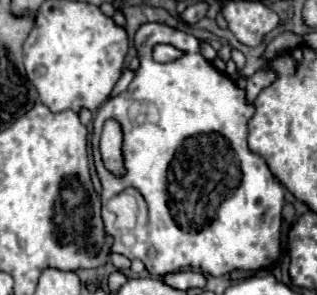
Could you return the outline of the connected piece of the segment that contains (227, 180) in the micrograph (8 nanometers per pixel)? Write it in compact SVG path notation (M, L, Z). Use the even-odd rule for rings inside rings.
M143 23L135 33L133 43L137 47L141 65L135 71L129 89L105 101L97 111L91 143L95 167L103 185L101 195L117 195L125 187L145 191L149 223L145 231L139 231L139 251L129 251L120 242L114 242L111 253L121 253L129 259L141 259L153 277L181 269L193 269L221 277L235 269L257 271L275 263L281 257L279 231L285 189L275 181L267 163L247 147L247 123L255 109L253 105L245 103L245 91L239 89L227 75L219 73L207 59L203 59L199 53L199 41L189 33L163 23ZM157 43L169 43L181 49L185 55L171 63L155 63L151 53L153 45ZM109 117L115 117L123 127L123 159L127 169L125 177L115 177L101 161L99 137L101 127Z

